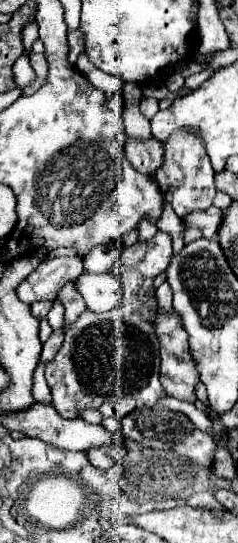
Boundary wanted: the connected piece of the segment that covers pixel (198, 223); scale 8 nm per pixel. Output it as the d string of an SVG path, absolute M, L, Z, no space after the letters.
M210 206L208 210L194 210L192 214L188 214L188 218L182 218L184 228L202 230L204 238L214 238L220 222L222 222L222 210L216 206Z

